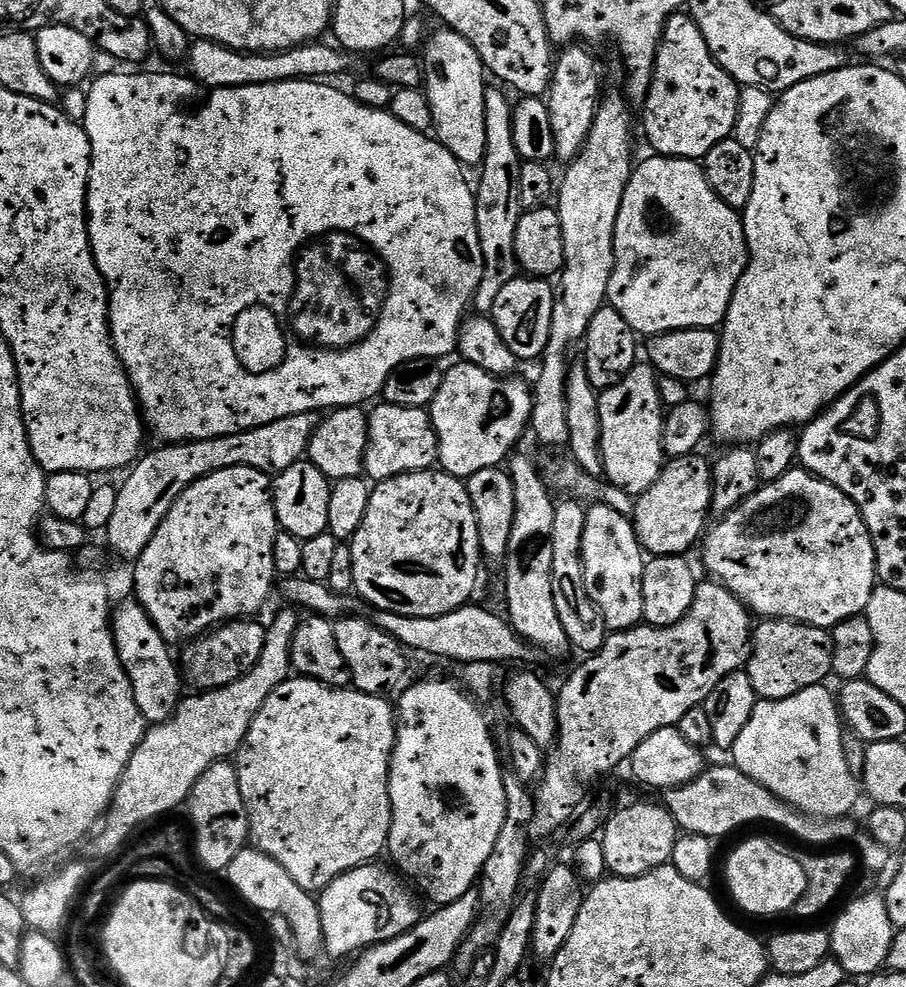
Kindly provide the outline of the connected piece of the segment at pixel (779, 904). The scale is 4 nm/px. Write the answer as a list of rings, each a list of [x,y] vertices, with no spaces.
[[[748,840],[740,844],[728,856],[728,865],[724,868],[724,876],[728,879],[728,892],[732,900],[744,912],[752,916],[780,916],[783,912],[791,913],[796,907],[798,898],[802,898],[802,890],[806,890],[806,874],[802,870],[799,859],[788,852],[783,852],[776,844],[768,840]]]

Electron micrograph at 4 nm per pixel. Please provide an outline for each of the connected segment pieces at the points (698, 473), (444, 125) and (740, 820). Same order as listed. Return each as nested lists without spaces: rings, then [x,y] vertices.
[[[693,454],[691,456],[677,456],[669,459],[665,463],[664,469],[661,470],[660,476],[654,482],[654,486],[650,486],[650,490],[646,490],[641,496],[635,497],[636,509],[630,517],[633,527],[636,528],[636,537],[640,540],[640,547],[644,549],[649,557],[655,558],[657,556],[684,556],[692,547],[701,543],[702,537],[705,535],[706,527],[704,523],[707,522],[708,516],[712,509],[712,464],[709,461],[704,461],[700,454]]]
[[[451,30],[440,31],[444,32],[431,33],[422,45],[422,91],[430,102],[434,136],[462,166],[479,166],[486,154],[486,69],[466,38]]]
[[[712,766],[705,767],[704,773],[700,775],[698,778],[694,778],[690,781],[689,784],[683,784],[682,786],[678,786],[677,788],[667,789],[663,793],[662,803],[664,809],[668,811],[671,816],[674,818],[674,822],[676,823],[677,829],[683,830],[685,833],[691,834],[693,836],[710,836],[713,838],[719,838],[719,836],[728,836],[731,832],[736,832],[739,828],[744,828],[747,824],[777,824],[780,828],[785,828],[786,831],[789,832],[792,836],[797,836],[800,840],[805,840],[808,844],[828,844],[824,846],[832,846],[835,840],[844,840],[848,835],[852,832],[852,824],[851,819],[848,818],[837,818],[834,820],[822,820],[814,816],[806,816],[802,812],[797,812],[796,809],[792,808],[789,804],[785,804],[783,800],[779,800],[777,796],[772,796],[768,790],[763,788],[760,784],[754,782],[749,779],[748,776],[742,774],[740,771],[736,769],[734,766],[727,766],[728,768],[712,768]]]

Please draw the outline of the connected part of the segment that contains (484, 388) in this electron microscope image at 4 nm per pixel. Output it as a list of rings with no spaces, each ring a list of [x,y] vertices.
[[[463,362],[441,375],[430,415],[440,443],[438,464],[443,471],[467,478],[478,470],[499,468],[513,455],[512,447],[524,431],[529,431],[532,418],[532,388],[516,379],[492,376]]]

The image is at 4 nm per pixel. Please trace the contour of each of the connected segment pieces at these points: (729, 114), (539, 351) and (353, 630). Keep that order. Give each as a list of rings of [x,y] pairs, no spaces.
[[[677,14],[672,16],[664,27],[664,33],[660,39],[658,46],[658,54],[656,55],[656,65],[652,71],[652,85],[648,91],[648,99],[643,101],[644,108],[644,132],[648,135],[648,140],[652,143],[651,151],[661,156],[676,156],[680,160],[703,161],[705,154],[710,150],[714,150],[714,146],[718,146],[718,142],[729,139],[736,131],[736,119],[738,118],[738,102],[740,101],[741,86],[737,84],[734,77],[726,72],[712,57],[710,50],[707,48],[706,40],[702,36],[698,26],[688,14]]]
[[[520,274],[510,282],[506,282],[506,286],[502,286],[498,299],[494,302],[490,318],[502,342],[506,342],[510,354],[514,354],[517,361],[539,361],[544,355],[556,305],[556,292],[553,285],[551,288],[548,284],[551,283],[547,279]]]
[[[349,614],[337,619],[334,624],[334,638],[348,667],[352,679],[351,687],[357,692],[387,697],[388,692],[395,693],[405,683],[404,671],[408,668],[409,657],[405,648],[385,634],[376,624],[371,622],[363,624],[362,621],[355,620],[356,618],[355,615]]]

